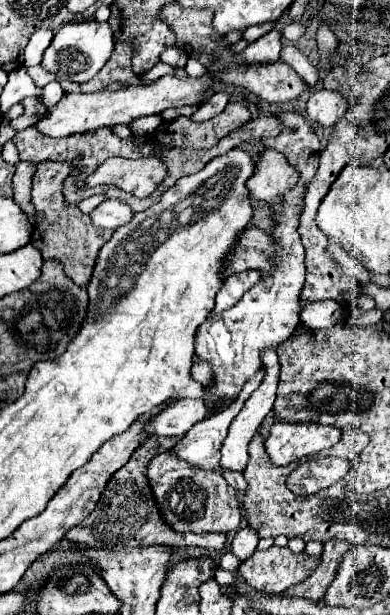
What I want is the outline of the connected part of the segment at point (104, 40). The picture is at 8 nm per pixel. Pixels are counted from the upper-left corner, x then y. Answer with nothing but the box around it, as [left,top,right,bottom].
[41,21,113,83]

